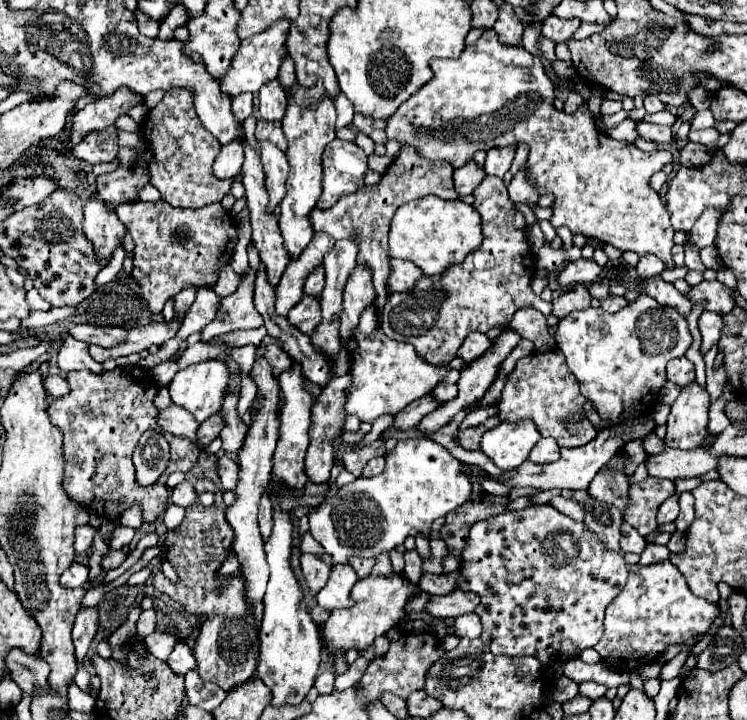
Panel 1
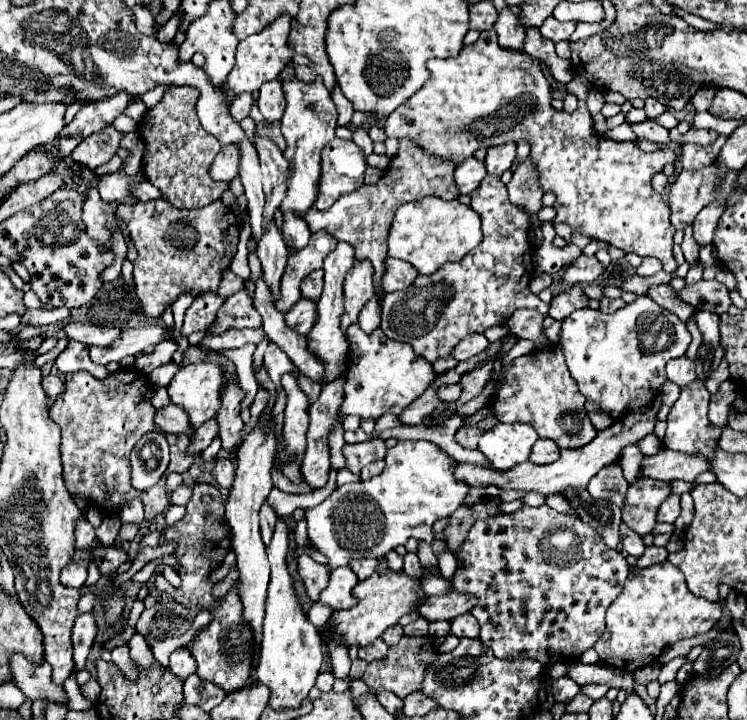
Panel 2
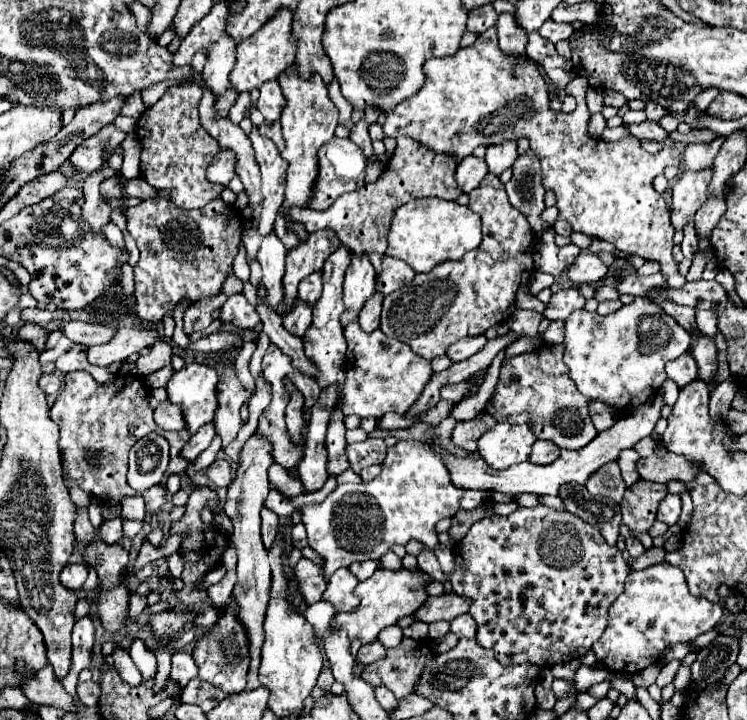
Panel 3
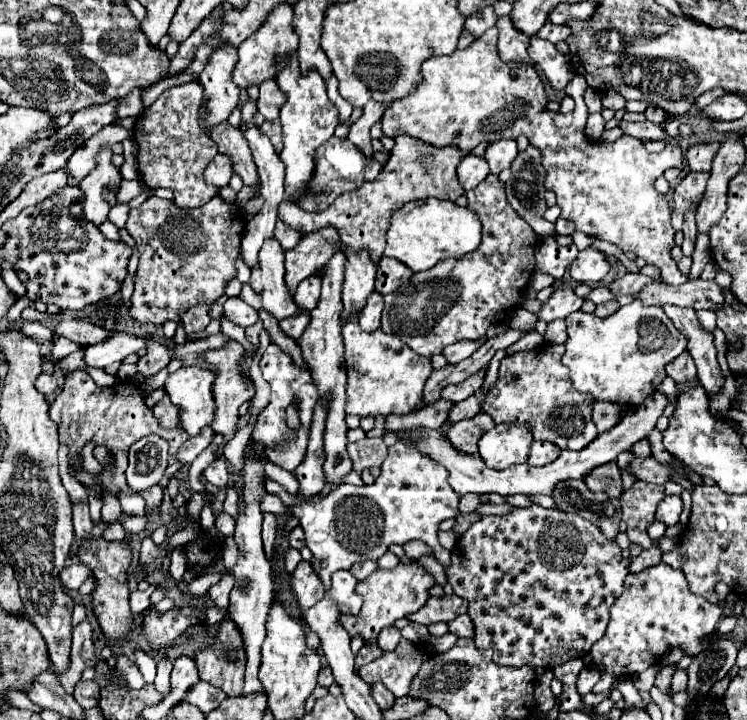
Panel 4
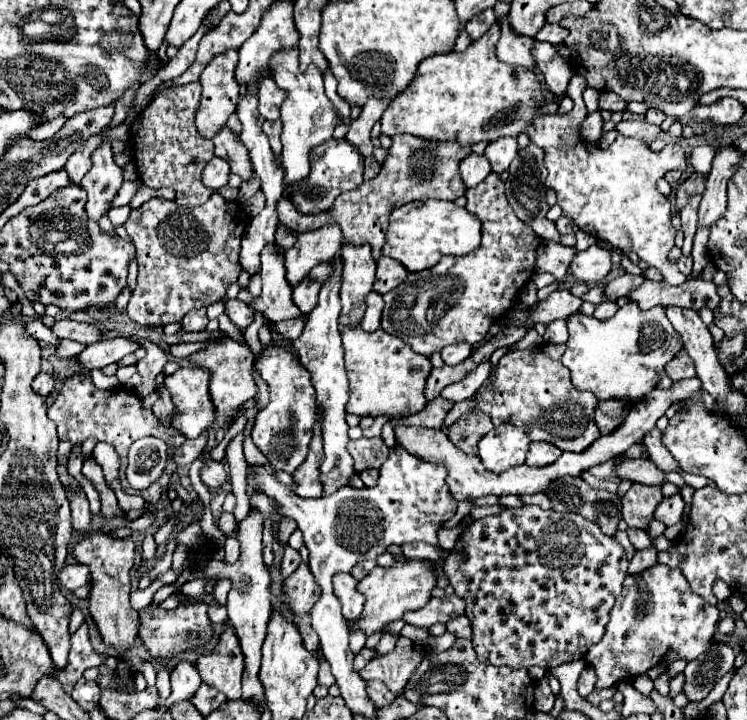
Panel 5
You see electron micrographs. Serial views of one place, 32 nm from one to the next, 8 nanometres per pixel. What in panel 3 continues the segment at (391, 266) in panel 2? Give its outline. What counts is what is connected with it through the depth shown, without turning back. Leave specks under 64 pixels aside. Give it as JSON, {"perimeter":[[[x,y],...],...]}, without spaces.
{"perimeter":[[[384,258],[382,260],[382,274],[378,276],[376,290],[382,294],[390,294],[394,290],[400,290],[402,286],[408,286],[414,278],[414,268],[406,266],[398,258]]]}

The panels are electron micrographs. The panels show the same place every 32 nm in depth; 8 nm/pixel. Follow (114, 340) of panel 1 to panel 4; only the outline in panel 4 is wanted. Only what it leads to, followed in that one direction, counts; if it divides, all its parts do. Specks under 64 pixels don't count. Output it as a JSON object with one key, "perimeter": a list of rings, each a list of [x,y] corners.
{"perimeter":[[[62,320],[56,326],[56,332],[76,344],[82,344],[82,346],[106,342],[114,334],[114,330],[106,330],[104,326],[82,322],[82,320]]]}

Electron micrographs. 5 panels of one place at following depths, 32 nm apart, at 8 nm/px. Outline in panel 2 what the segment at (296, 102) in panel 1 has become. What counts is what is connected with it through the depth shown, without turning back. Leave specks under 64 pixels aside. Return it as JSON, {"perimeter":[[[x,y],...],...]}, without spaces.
{"perimeter":[[[320,76],[312,84],[304,84],[294,78],[290,82],[284,82],[282,88],[286,94],[286,102],[288,102],[284,116],[282,116],[282,134],[288,144],[288,148],[284,150],[284,156],[290,162],[288,192],[280,206],[282,234],[284,234],[284,240],[286,240],[286,246],[290,248],[290,252],[298,252],[308,244],[308,240],[312,236],[302,214],[306,214],[306,210],[310,210],[314,206],[314,198],[318,198],[318,182],[320,182],[320,174],[322,174],[320,152],[330,140],[334,140],[338,114],[336,114],[336,106],[332,102],[328,90],[324,88]]]}

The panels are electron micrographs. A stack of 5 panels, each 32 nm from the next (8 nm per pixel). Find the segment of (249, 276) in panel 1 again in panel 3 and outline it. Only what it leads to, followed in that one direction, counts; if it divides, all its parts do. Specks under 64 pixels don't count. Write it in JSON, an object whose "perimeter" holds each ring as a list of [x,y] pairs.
{"perimeter":[[[240,292],[240,294],[234,294],[230,296],[222,310],[220,310],[220,324],[234,324],[236,328],[256,328],[260,324],[260,318],[258,318],[258,312],[254,306],[250,306],[250,302],[246,300],[246,296]]]}

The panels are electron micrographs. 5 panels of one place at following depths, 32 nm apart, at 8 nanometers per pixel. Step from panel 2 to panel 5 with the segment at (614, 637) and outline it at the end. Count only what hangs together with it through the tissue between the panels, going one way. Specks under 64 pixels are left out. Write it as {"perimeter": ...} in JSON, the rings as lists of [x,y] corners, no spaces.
{"perimeter":[[[656,564],[640,574],[628,574],[624,580],[622,594],[616,598],[616,604],[610,610],[610,622],[606,624],[606,634],[602,636],[598,644],[590,646],[584,658],[598,674],[595,690],[606,690],[606,688],[612,688],[616,682],[640,676],[642,672],[656,666],[668,650],[674,650],[680,658],[686,658],[686,660],[698,658],[702,652],[710,648],[718,620],[720,620],[720,610],[708,604],[704,598],[698,598],[698,594],[690,590],[680,570],[674,570],[664,564]]]}

